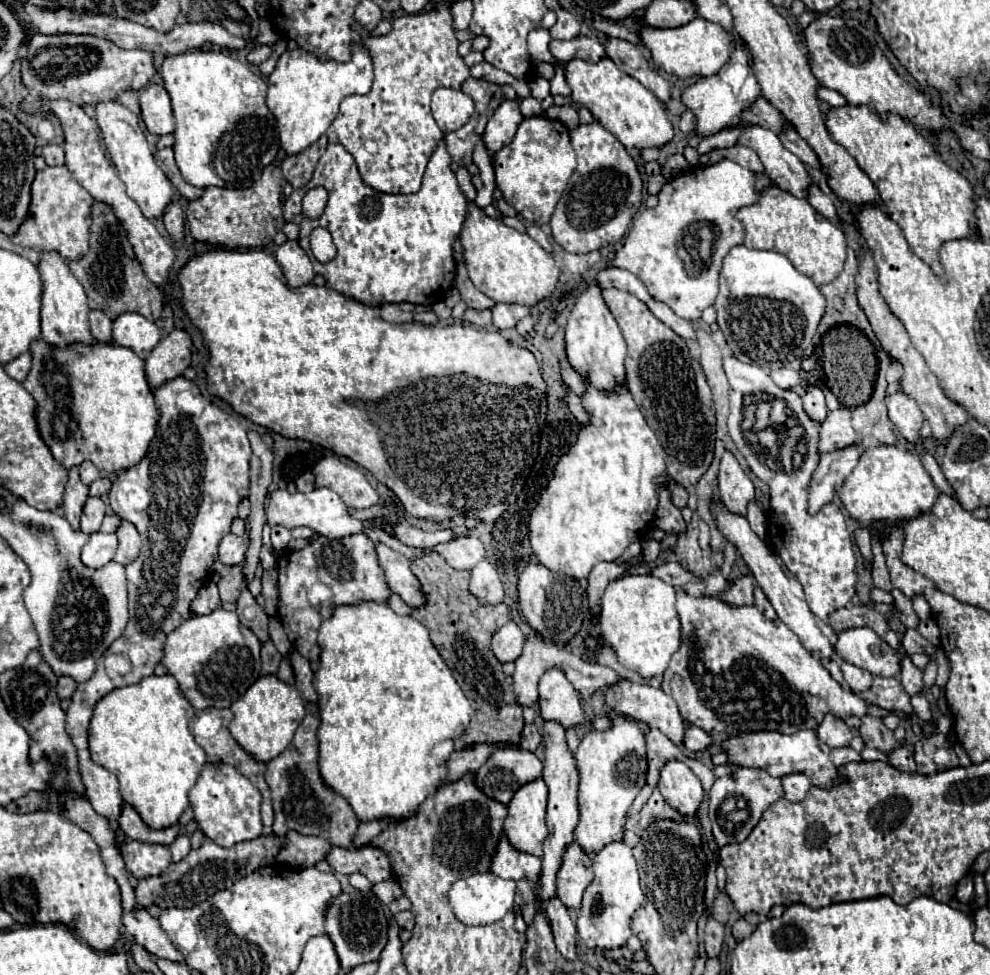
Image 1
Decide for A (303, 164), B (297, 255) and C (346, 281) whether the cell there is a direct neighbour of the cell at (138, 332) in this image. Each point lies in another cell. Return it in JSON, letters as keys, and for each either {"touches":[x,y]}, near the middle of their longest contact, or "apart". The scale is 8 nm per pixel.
{"A":"apart","B":"apart","C":"apart"}

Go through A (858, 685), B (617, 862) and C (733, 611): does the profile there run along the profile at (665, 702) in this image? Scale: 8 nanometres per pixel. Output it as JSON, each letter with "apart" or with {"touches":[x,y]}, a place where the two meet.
{"A":"apart","B":"apart","C":{"touches":[675,703]}}

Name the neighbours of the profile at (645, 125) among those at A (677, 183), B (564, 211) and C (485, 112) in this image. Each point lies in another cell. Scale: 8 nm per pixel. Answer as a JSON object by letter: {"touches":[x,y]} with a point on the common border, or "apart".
{"A":"apart","B":{"touches":[613,133]},"C":"apart"}

